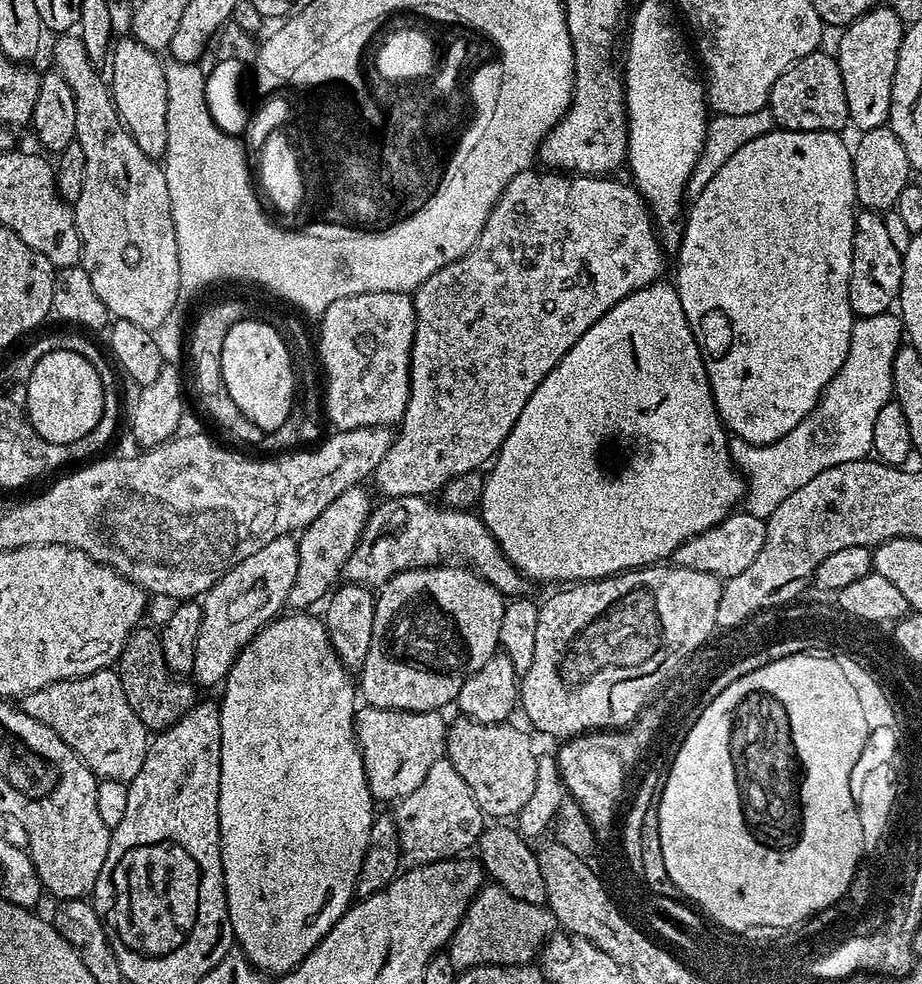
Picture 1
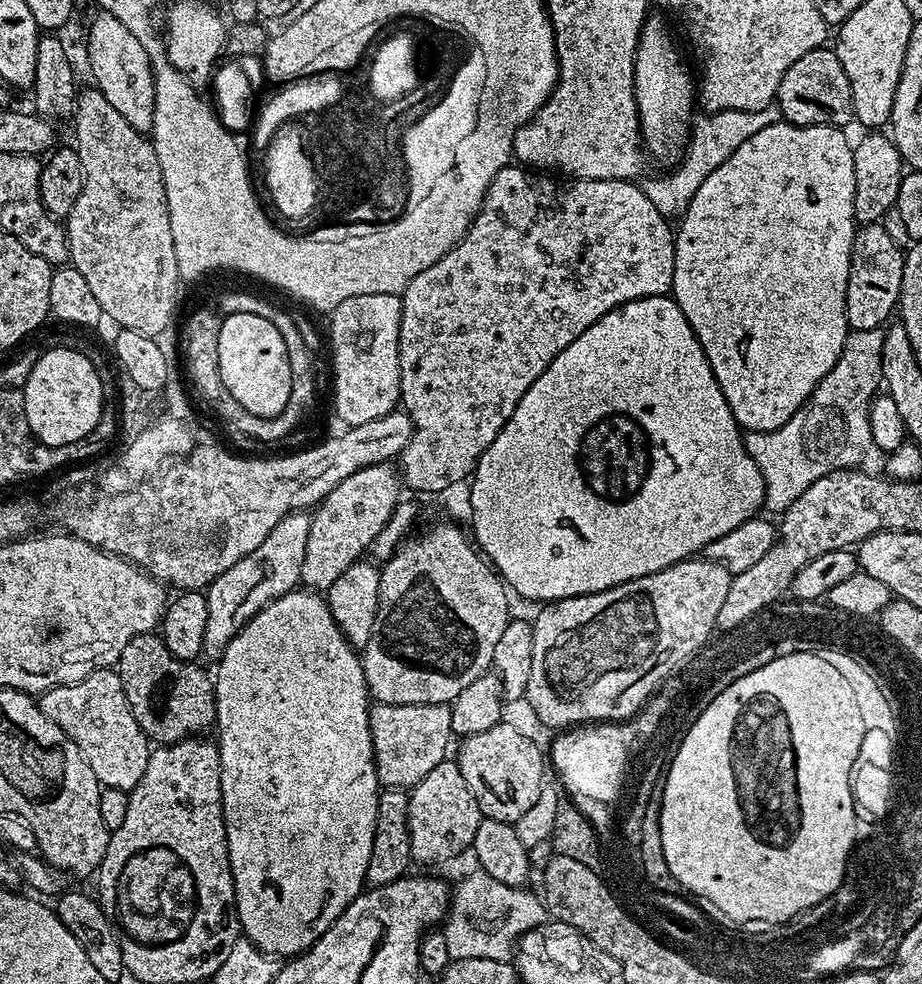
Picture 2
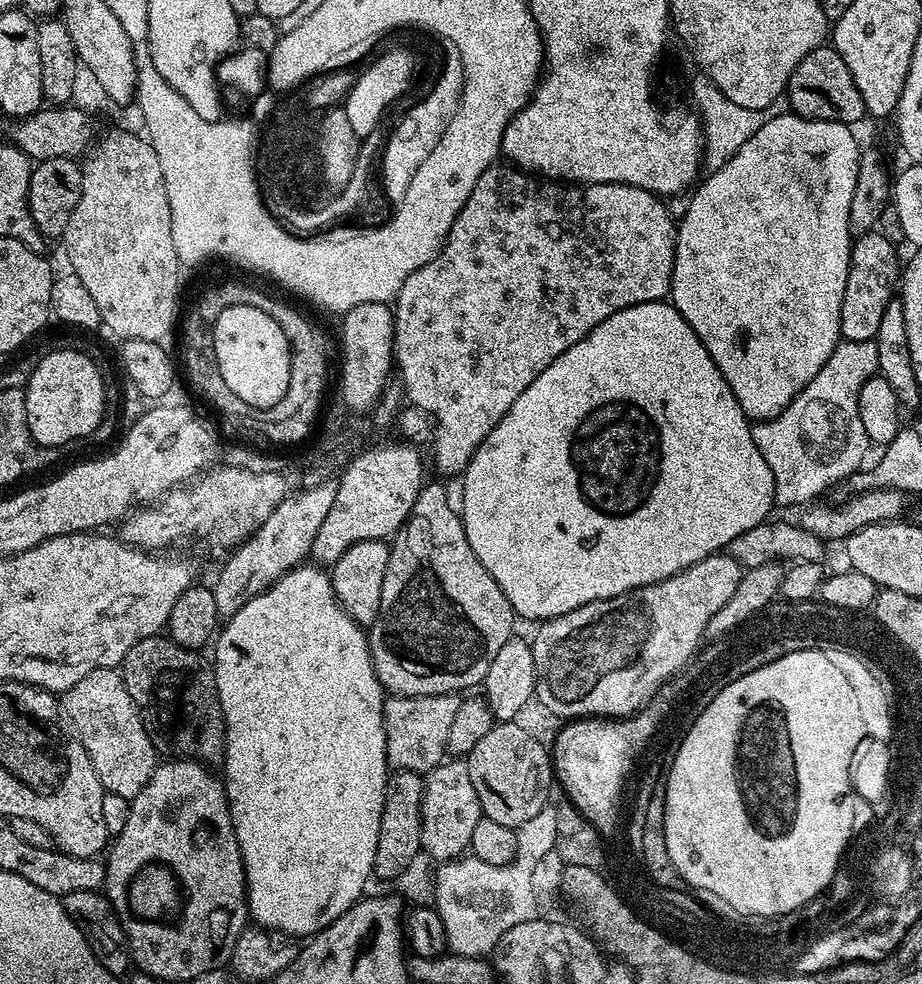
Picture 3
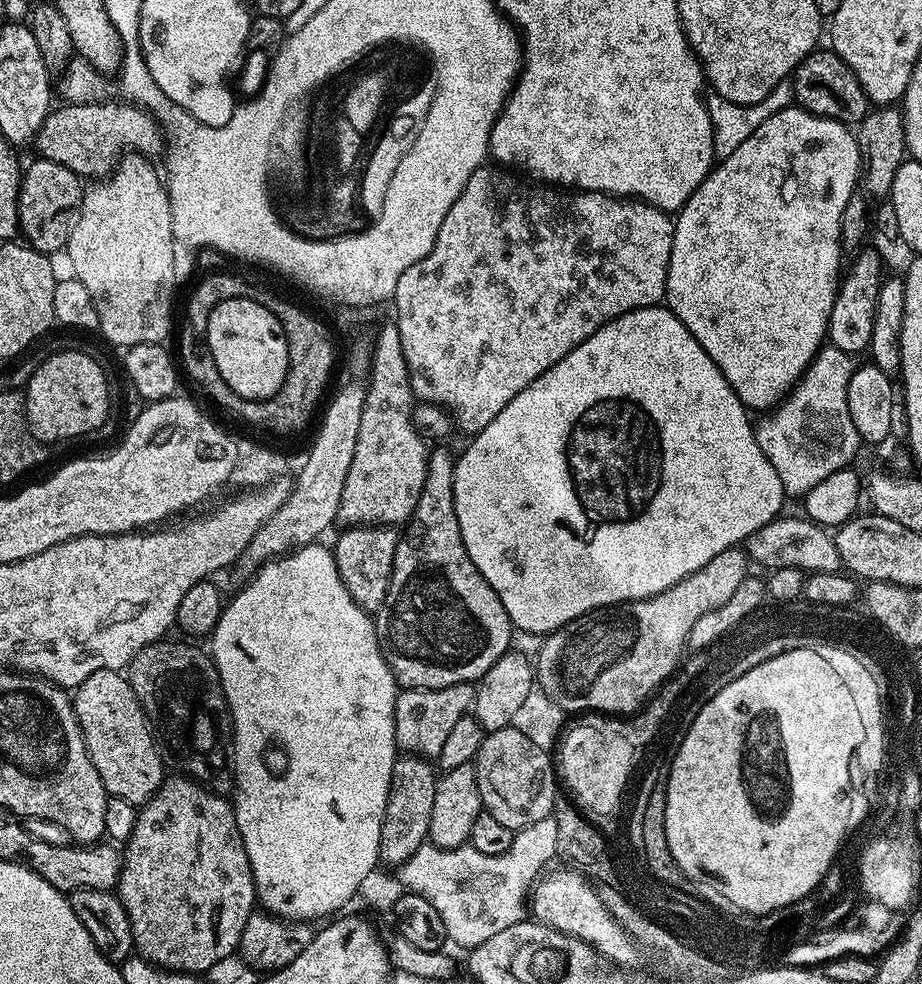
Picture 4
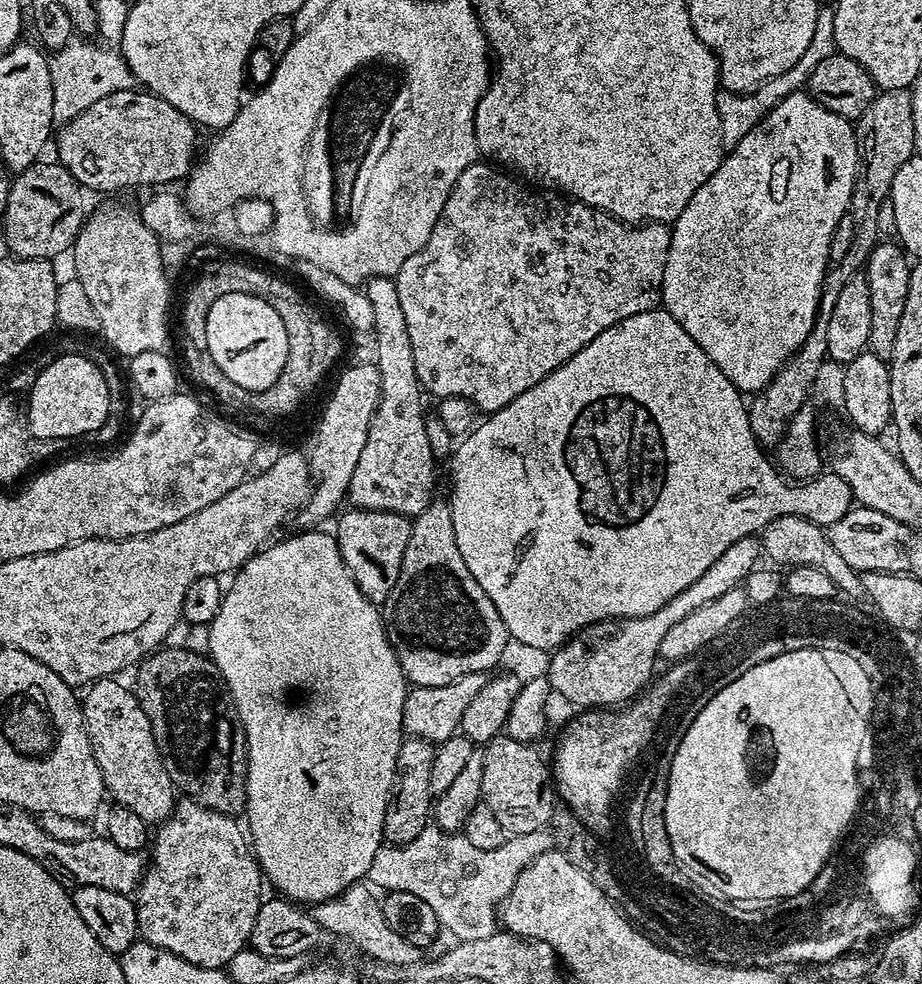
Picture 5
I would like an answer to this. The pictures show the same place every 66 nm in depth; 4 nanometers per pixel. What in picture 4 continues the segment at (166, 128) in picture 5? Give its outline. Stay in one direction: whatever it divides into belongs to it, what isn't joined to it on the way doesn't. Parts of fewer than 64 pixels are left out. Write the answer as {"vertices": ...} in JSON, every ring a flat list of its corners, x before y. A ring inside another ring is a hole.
{"vertices":[[104,100,101,104,89,103,65,103,65,108,53,107,48,117,42,122,40,133,36,135,34,148,39,155,50,162,58,162,81,178,103,178,112,174,113,168,120,163,121,156,125,154,139,154,149,158,163,153,166,148,166,136,162,131,156,117,143,107,133,102,122,102,116,100]]}

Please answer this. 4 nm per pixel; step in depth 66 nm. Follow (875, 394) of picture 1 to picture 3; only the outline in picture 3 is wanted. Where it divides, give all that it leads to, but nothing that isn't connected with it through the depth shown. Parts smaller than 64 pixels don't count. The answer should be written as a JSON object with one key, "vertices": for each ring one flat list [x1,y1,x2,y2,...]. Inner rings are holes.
{"vertices":[[841,339,836,344,834,353,814,378,806,384,790,402,790,406,772,420,757,421,751,430,751,437,766,466,774,477,775,500,781,506,807,505,815,501,826,488,844,479,849,479,859,471,871,449,872,443,858,415,858,394,862,386,877,375,879,368,877,344,873,340,866,342,850,342]]}

